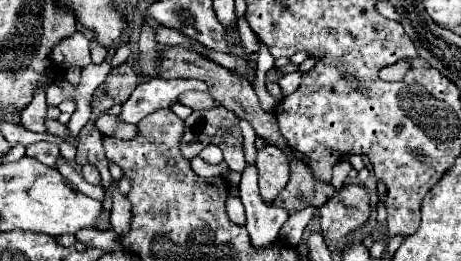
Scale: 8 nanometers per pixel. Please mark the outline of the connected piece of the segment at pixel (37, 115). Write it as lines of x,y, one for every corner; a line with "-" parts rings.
39,88
31,100
31,104
21,112
21,126
31,132
43,133
47,118
47,102
45,102
45,88

